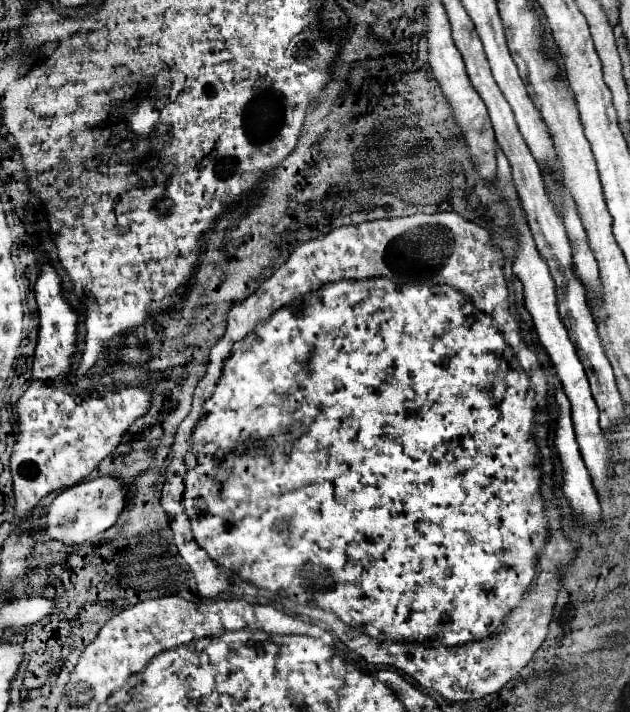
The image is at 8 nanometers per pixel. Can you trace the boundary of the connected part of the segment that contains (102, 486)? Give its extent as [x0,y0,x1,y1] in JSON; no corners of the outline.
[45,476,129,544]

